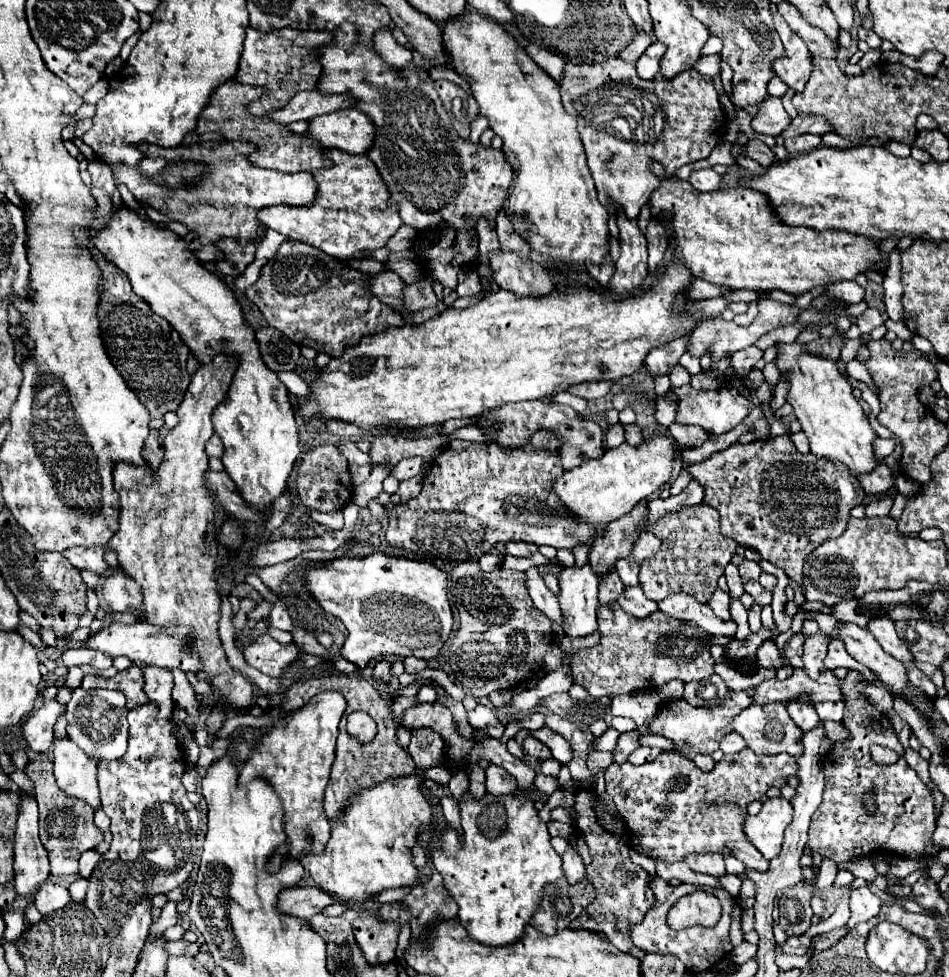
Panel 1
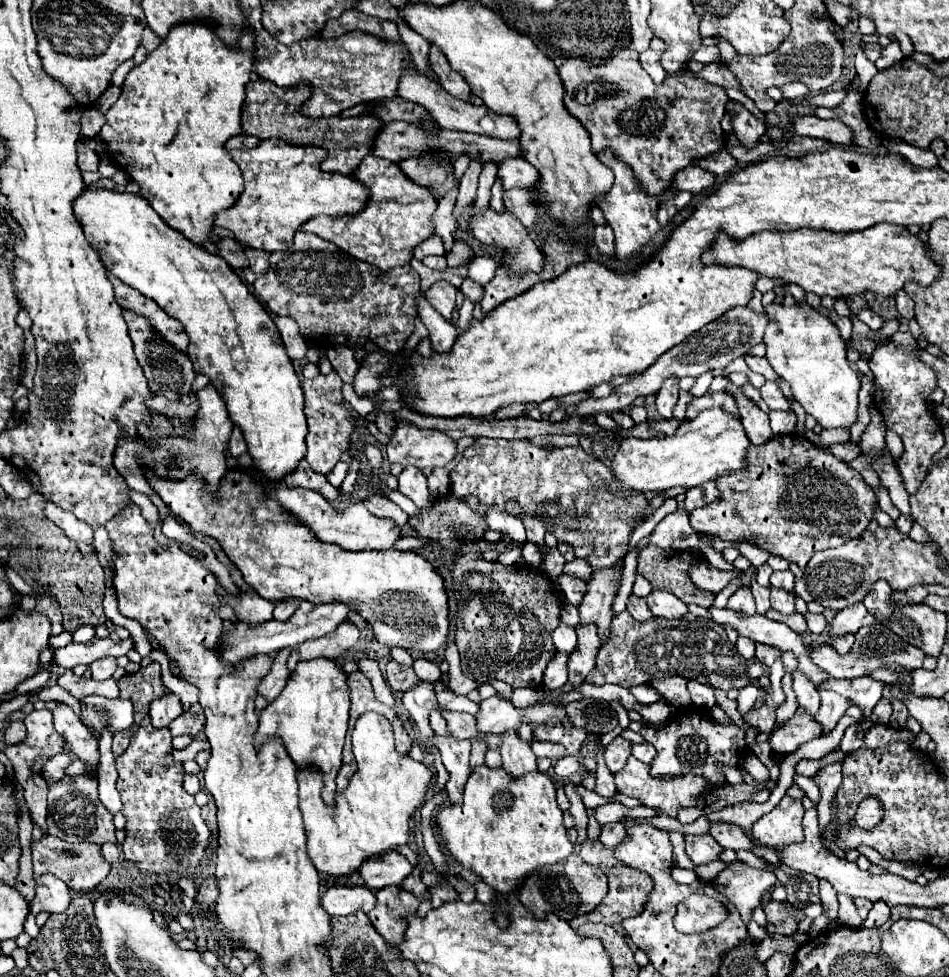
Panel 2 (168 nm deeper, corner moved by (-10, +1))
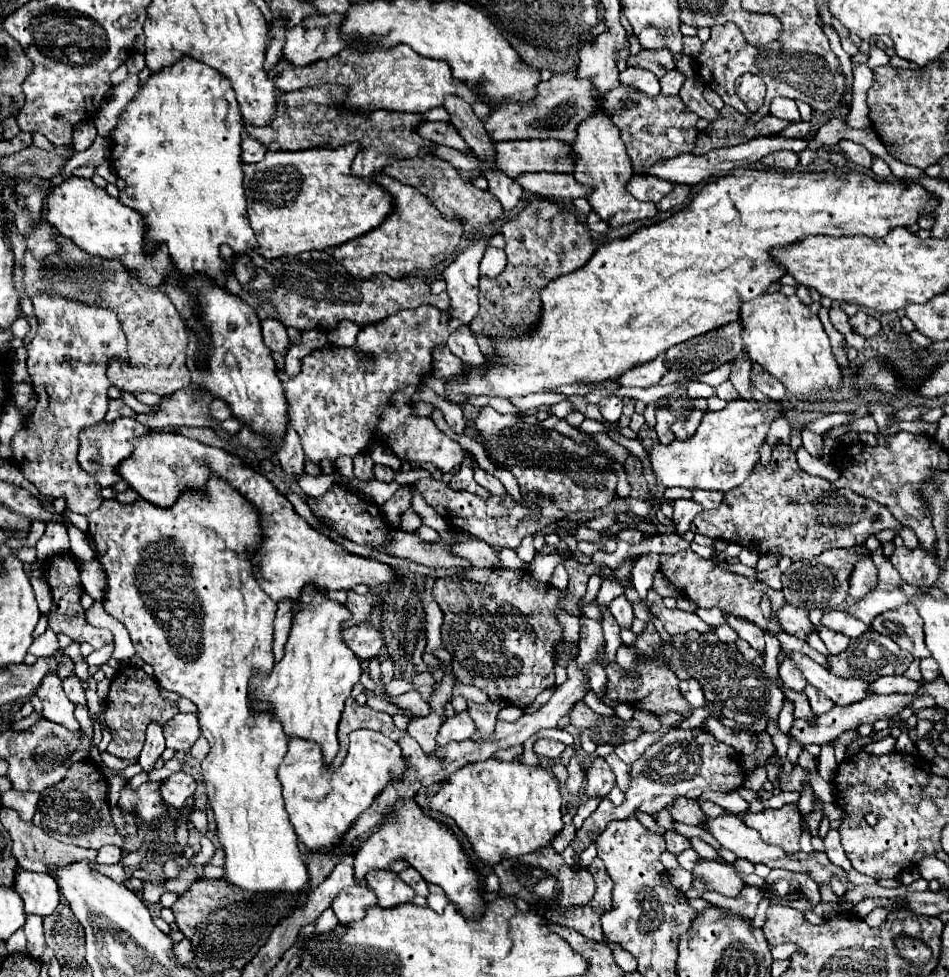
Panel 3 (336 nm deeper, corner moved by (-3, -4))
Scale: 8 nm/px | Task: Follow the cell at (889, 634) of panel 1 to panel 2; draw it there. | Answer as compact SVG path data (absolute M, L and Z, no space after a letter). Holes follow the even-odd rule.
M886 580L874 582L872 590L864 598L864 606L870 612L876 612L876 618L880 624L888 624L888 616L892 614L894 604L892 604L892 588L888 586Z

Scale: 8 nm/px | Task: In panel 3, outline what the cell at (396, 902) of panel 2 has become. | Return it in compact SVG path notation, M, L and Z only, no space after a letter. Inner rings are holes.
M393 871L369 873L367 885L375 891L379 907L397 907L403 903L413 903L415 897L415 891L405 885Z

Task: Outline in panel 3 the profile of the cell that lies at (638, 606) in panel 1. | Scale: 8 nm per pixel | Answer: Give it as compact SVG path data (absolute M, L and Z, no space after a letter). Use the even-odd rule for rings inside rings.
M649 591L647 605L649 605L651 613L663 623L663 627L669 635L687 633L687 631L699 631L699 633L711 631L711 627L705 621L701 621L695 613L687 613L681 609L667 609L663 605L663 597L659 597L655 591Z

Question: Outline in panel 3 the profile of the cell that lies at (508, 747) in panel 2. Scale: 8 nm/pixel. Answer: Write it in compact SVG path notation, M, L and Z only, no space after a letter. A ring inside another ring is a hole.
M469 701L469 715L473 717L477 731L481 737L493 737L493 727L495 727L495 719L497 711L503 707L497 703L487 703L487 705L477 705Z

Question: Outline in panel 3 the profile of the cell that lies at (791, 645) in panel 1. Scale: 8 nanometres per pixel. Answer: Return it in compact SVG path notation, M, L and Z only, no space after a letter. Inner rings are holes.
M869 631L865 633L865 637L853 637L849 647L839 653L839 655L829 655L827 657L827 663L829 663L829 671L837 677L843 677L843 679L857 679L861 677L861 681L875 681L883 675L901 675L909 665L911 665L913 657L909 653L905 653L901 647L897 647L889 637L885 635L879 635L877 631Z

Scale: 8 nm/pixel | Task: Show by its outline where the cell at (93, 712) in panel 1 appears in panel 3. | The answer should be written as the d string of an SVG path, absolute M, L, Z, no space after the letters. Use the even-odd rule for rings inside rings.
M71 677L71 679L63 681L63 689L65 689L65 695L69 697L71 703L75 703L75 705L83 705L83 707L87 705L85 691L83 691L83 687L81 687L79 677Z

